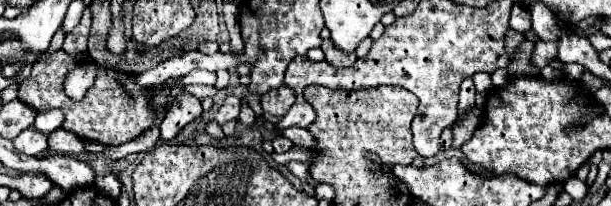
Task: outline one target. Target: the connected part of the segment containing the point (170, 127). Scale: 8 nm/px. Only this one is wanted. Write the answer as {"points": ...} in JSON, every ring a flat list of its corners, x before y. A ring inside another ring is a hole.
{"points":[[183,93,177,97,177,101,169,107,169,113,165,113,165,119,161,121,161,139,171,141,187,123,197,119,203,113,201,101,189,93]]}

